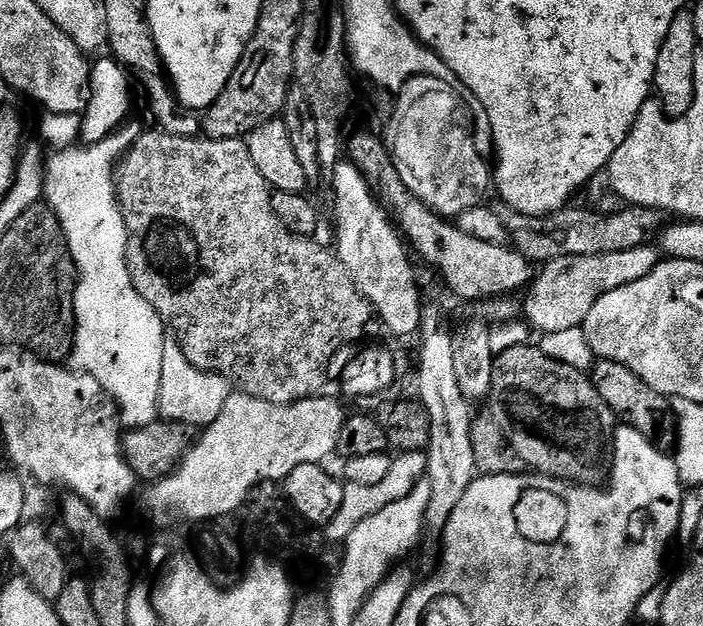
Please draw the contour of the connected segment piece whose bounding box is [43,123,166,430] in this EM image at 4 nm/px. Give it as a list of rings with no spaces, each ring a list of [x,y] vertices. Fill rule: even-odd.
[[[129,123],[121,127],[115,134],[105,135],[106,138],[100,144],[97,152],[91,152],[88,148],[68,148],[60,153],[56,152],[49,160],[46,160],[44,171],[43,195],[46,197],[48,207],[53,208],[56,217],[62,222],[62,230],[66,234],[66,242],[70,246],[70,254],[76,263],[76,341],[72,347],[72,355],[68,357],[66,364],[74,372],[88,372],[102,385],[104,391],[116,401],[116,407],[120,413],[120,423],[125,429],[144,428],[147,424],[153,424],[158,418],[160,406],[160,383],[162,382],[162,350],[166,339],[166,325],[160,315],[138,294],[138,290],[132,281],[132,275],[128,269],[128,231],[126,222],[120,213],[120,205],[116,198],[116,181],[118,179],[118,165],[131,153],[133,144],[140,139],[141,125]]]

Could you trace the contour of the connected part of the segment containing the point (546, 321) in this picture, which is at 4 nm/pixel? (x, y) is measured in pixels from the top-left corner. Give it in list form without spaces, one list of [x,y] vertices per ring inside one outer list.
[[[646,243],[634,250],[622,250],[618,254],[551,260],[539,269],[538,275],[527,289],[528,297],[524,300],[524,308],[522,304],[522,316],[524,312],[525,318],[540,334],[579,328],[583,325],[586,314],[594,310],[594,302],[598,302],[602,294],[610,294],[610,290],[618,290],[622,286],[630,286],[630,282],[638,282],[638,278],[646,278],[650,270],[658,267],[661,259],[661,249]]]

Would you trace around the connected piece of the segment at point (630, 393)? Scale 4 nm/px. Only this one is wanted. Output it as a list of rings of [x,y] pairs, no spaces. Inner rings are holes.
[[[597,359],[590,369],[590,379],[602,402],[610,406],[613,416],[623,421],[627,427],[641,432],[660,451],[671,453],[675,449],[678,443],[678,425],[669,397],[658,394],[658,390],[646,386],[646,382],[642,382],[642,378],[634,374],[634,370],[613,360]]]

